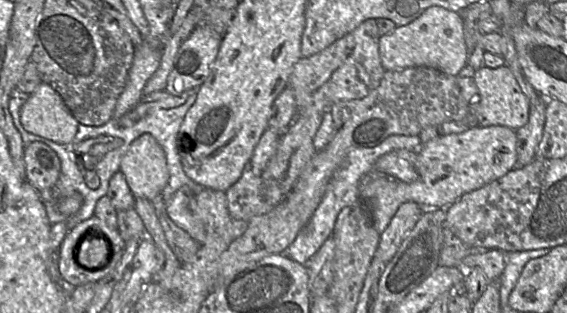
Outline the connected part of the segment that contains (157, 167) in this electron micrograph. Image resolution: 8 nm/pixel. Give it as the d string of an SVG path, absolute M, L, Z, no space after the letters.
M149 133L131 144L120 170L134 196L147 200L162 196L170 176L165 152Z

